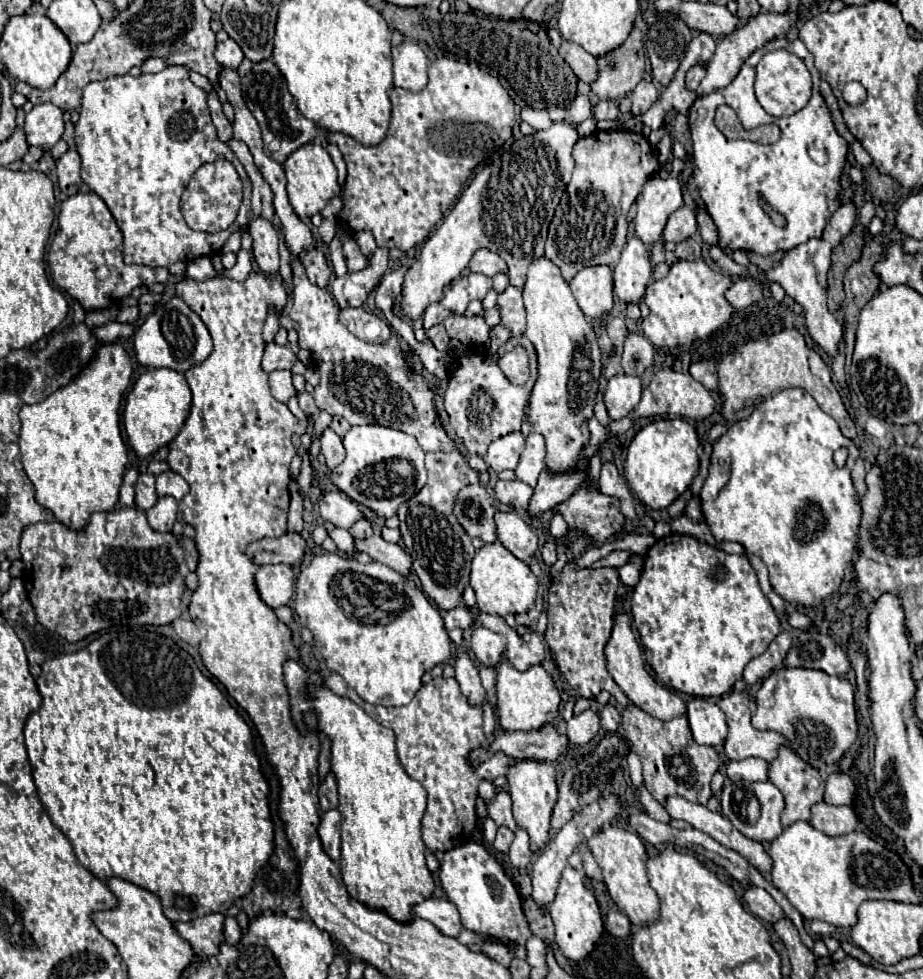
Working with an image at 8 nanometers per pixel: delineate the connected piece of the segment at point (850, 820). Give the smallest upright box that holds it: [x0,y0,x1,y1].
[809,802,857,836]

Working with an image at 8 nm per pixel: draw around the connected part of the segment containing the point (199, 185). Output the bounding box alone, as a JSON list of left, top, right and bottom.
[181,158,243,232]

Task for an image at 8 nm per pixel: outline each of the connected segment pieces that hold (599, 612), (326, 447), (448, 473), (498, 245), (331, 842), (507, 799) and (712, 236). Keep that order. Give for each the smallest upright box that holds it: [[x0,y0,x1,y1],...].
[[545,534,629,708],[321,428,345,470],[397,450,479,610],[401,122,579,320],[319,810,341,862],[487,790,517,830],[697,208,719,246]]

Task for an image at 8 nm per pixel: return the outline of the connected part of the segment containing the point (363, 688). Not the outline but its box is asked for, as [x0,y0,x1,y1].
[295,554,451,706]

